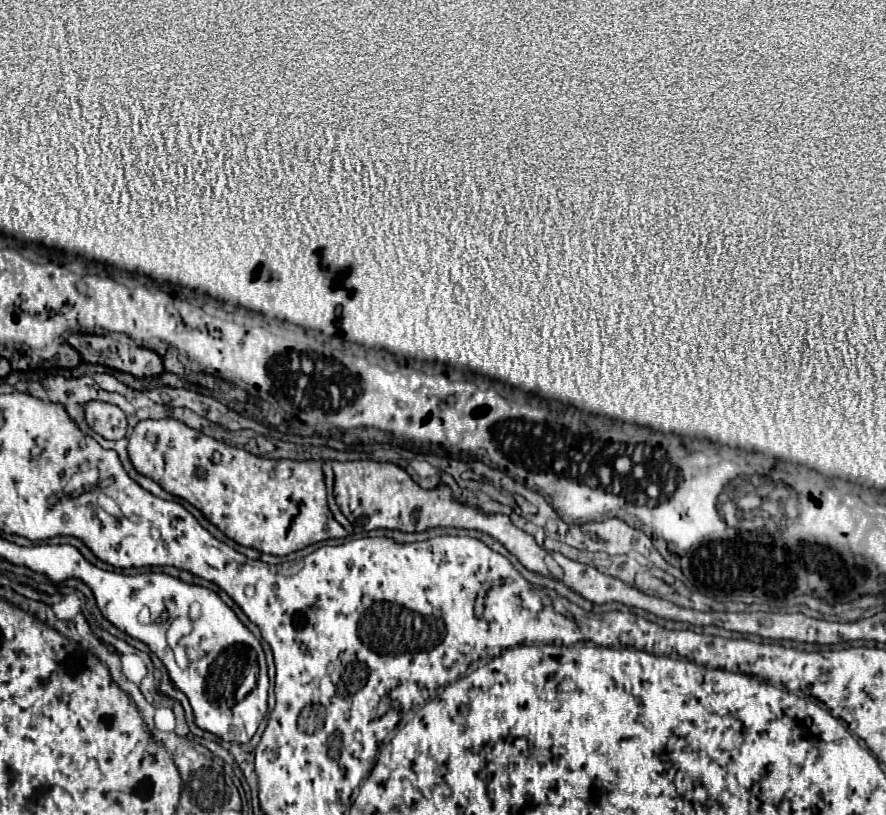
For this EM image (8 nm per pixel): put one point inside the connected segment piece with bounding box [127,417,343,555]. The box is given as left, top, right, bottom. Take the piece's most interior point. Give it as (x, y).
(277, 506)

